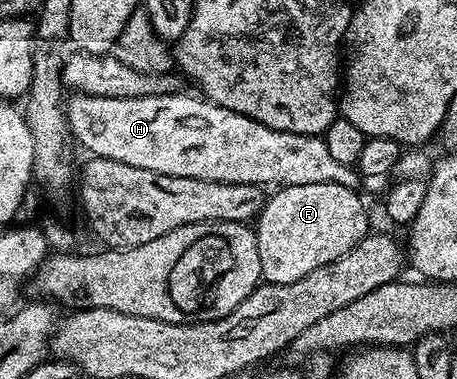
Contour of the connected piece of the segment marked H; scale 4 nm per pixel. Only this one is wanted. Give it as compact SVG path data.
M185 91L168 95L152 95L136 99L116 99L74 93L65 102L64 110L73 140L87 149L87 154L116 159L116 163L128 163L128 167L144 167L144 171L156 171L169 177L200 179L201 181L223 181L267 187L285 187L304 183L336 183L352 190L359 188L360 174L353 165L345 165L328 152L325 136L300 135L292 131L276 131L240 115L228 111L201 96L189 97Z

